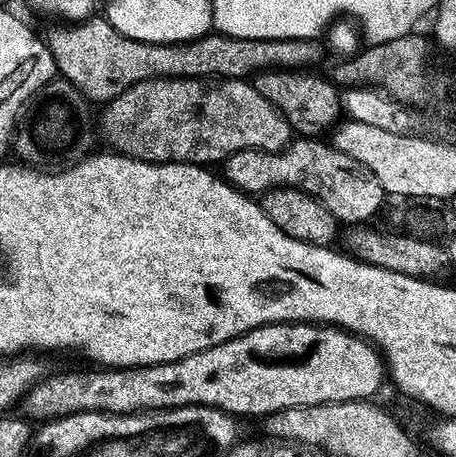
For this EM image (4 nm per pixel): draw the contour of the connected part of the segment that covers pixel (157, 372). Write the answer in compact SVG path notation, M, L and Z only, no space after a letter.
M296 323L262 326L213 349L167 365L92 371L51 374L34 385L25 396L26 401L107 398L105 410L112 417L202 406L231 416L261 420L289 409L370 401L387 380L384 359L367 340L337 327Z

